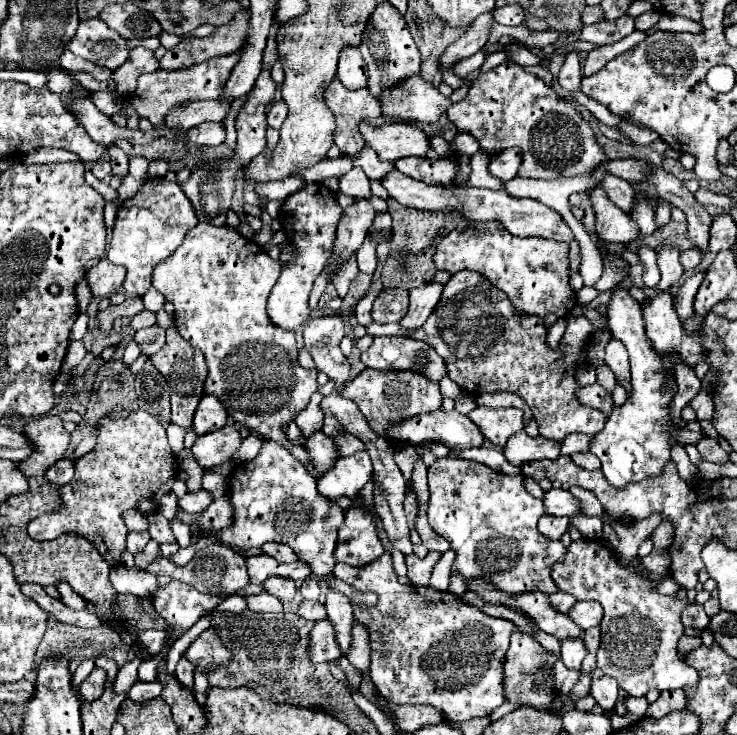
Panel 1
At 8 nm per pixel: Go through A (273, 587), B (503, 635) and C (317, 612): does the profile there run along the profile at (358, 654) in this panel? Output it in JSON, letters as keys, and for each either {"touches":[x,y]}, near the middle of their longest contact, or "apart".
{"A":"apart","B":{"touches":[368,641]},"C":"apart"}

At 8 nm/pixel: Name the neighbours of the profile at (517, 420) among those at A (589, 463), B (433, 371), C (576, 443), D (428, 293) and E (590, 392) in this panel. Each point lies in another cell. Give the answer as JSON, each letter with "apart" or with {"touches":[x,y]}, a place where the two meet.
{"A":"apart","B":"apart","C":"apart","D":"apart","E":"apart"}

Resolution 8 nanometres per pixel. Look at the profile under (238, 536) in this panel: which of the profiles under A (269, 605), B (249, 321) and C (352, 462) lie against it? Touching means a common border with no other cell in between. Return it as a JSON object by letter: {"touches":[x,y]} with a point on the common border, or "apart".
{"A":"apart","B":{"touches":[294,456]},"C":{"touches":[319,491]}}

